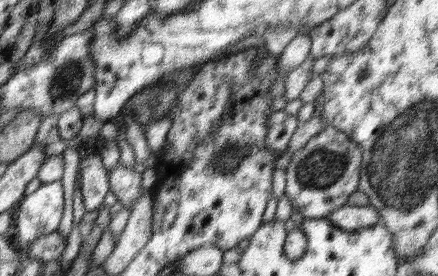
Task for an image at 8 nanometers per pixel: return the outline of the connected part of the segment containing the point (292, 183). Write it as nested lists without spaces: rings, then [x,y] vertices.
[[[327,126],[305,146],[292,153],[285,170],[284,193],[291,201],[293,211],[299,211],[304,219],[319,219],[346,206],[349,197],[358,190],[361,164],[362,150],[359,145],[347,133]]]

